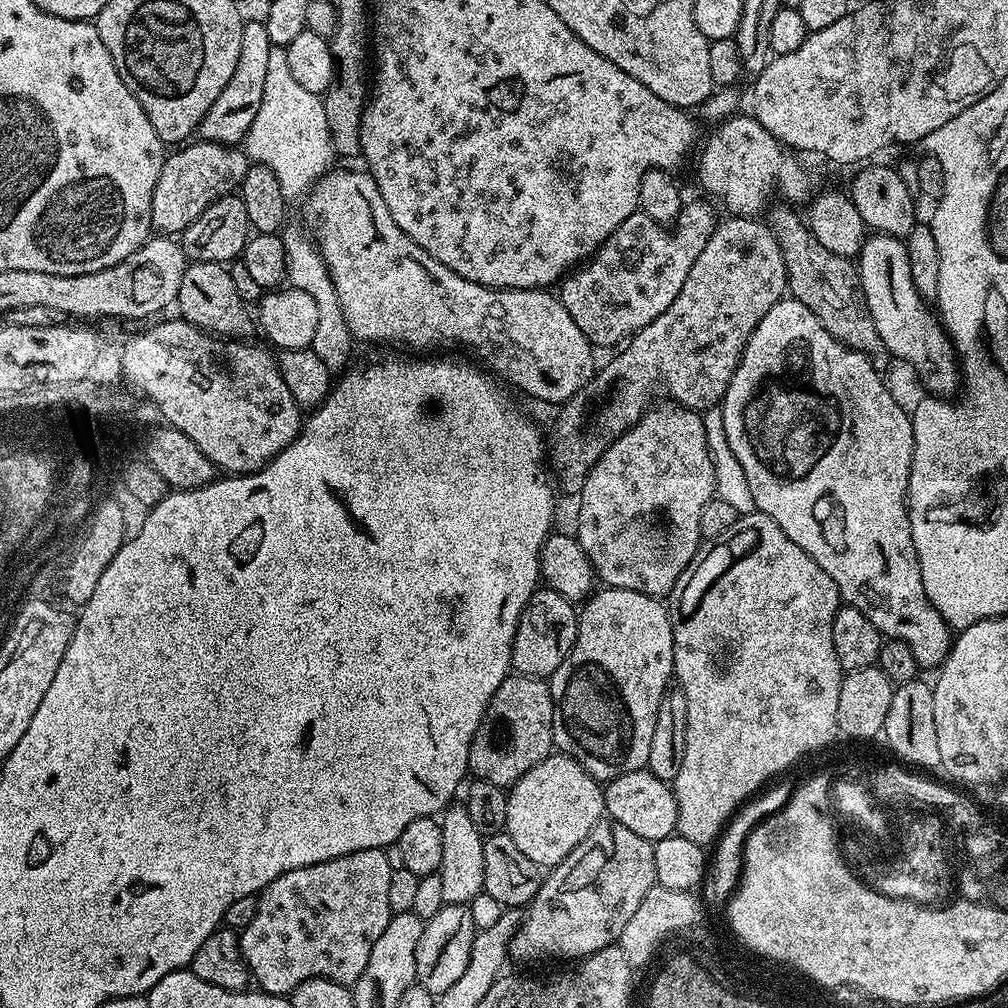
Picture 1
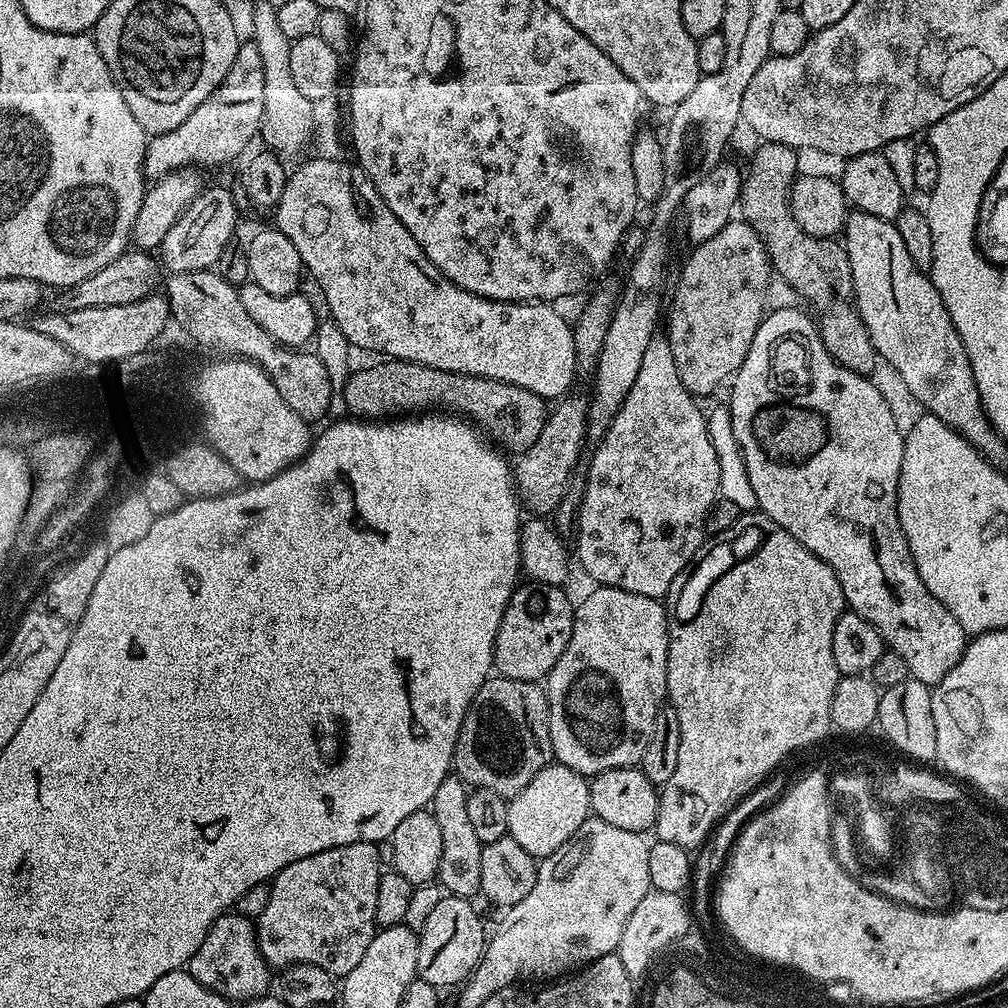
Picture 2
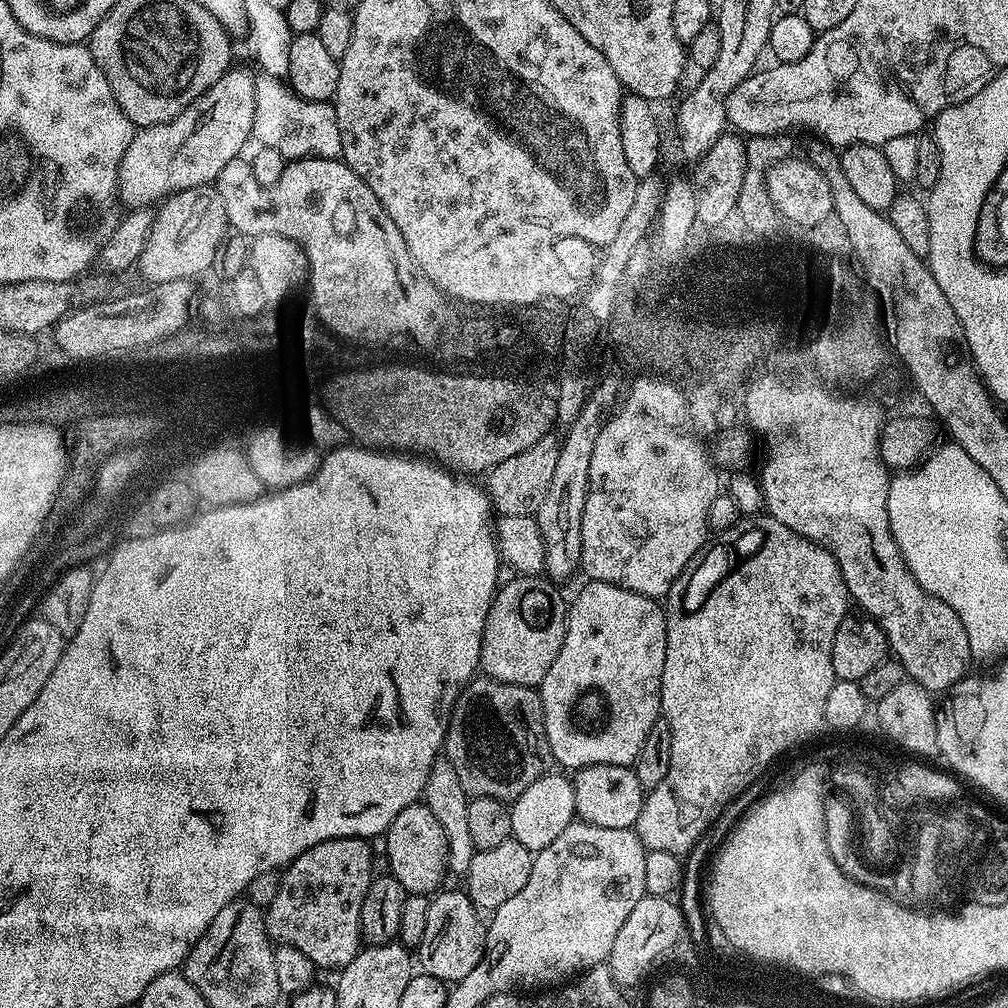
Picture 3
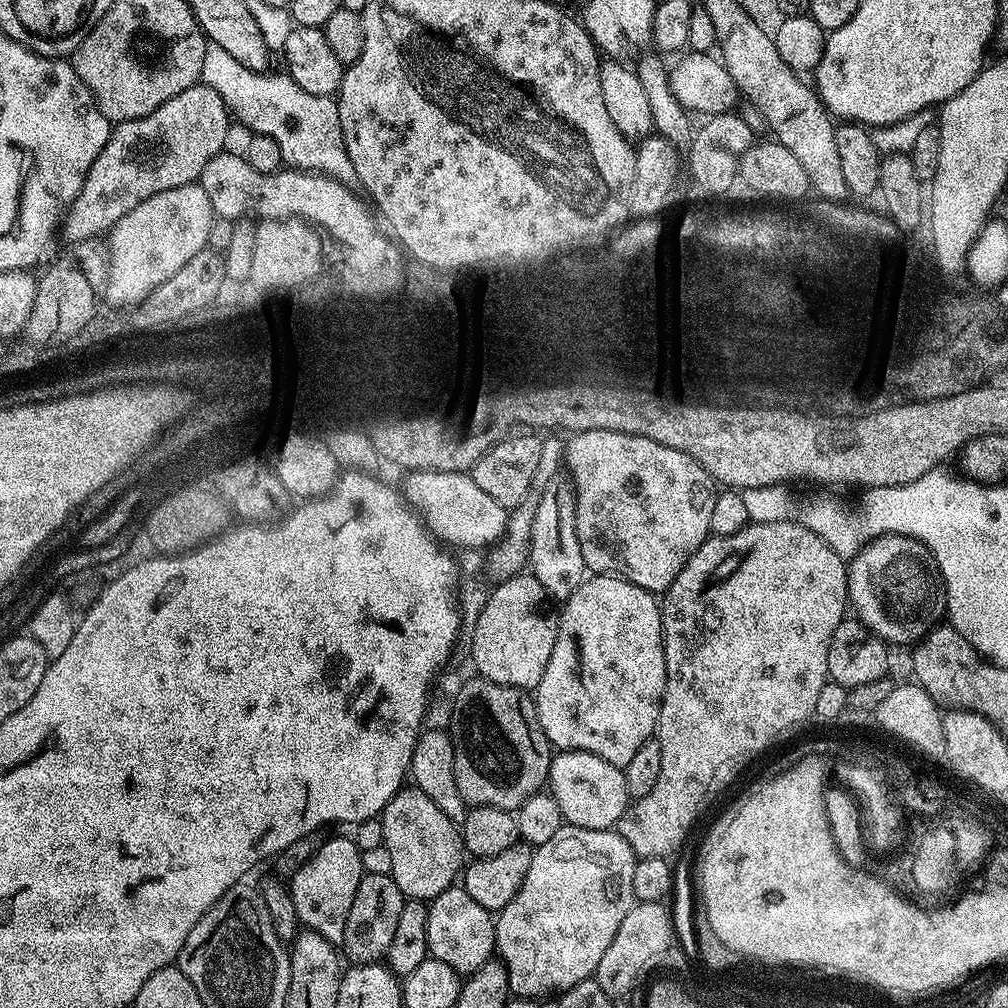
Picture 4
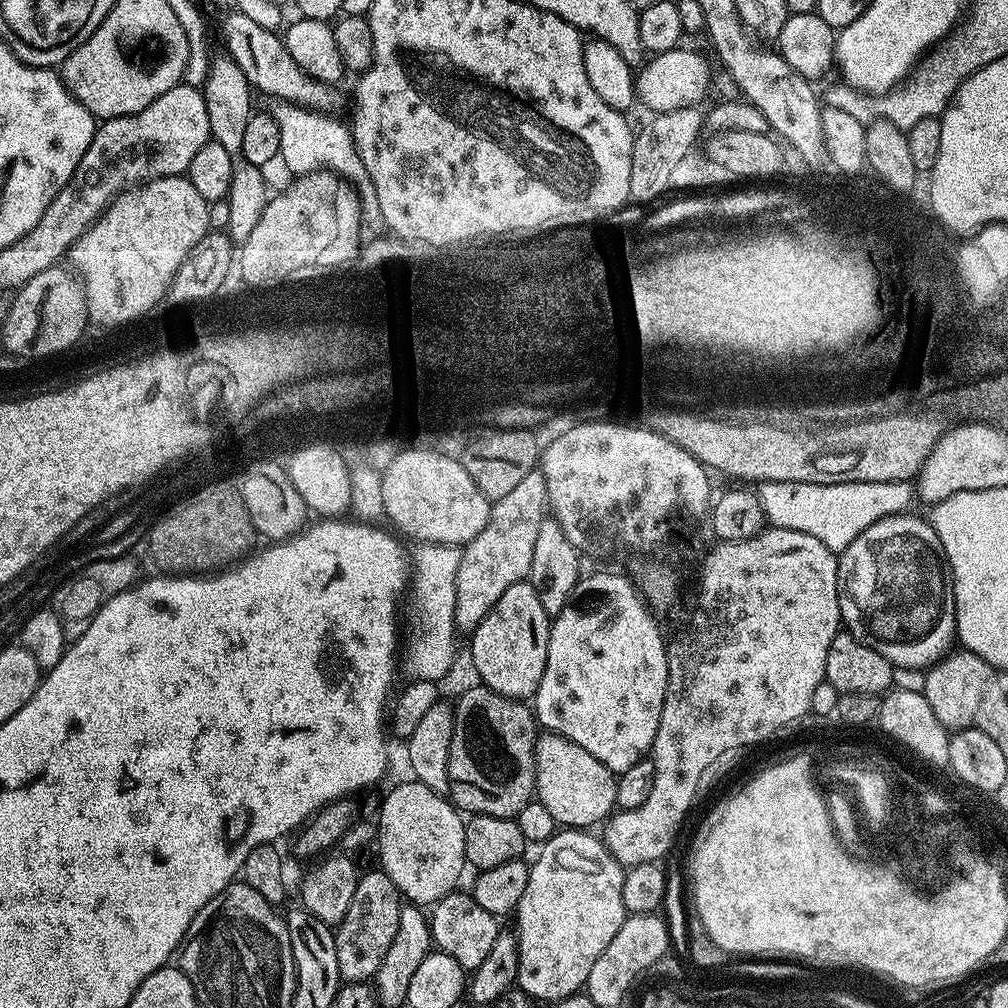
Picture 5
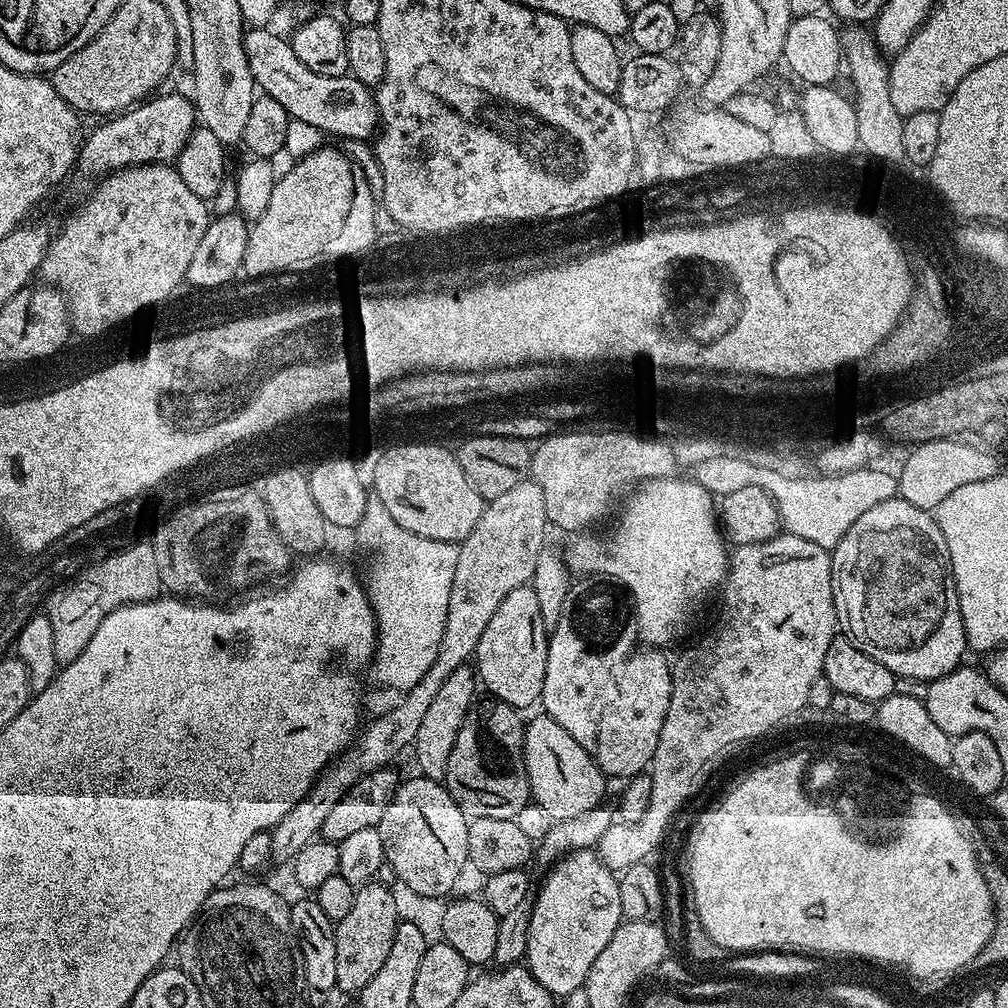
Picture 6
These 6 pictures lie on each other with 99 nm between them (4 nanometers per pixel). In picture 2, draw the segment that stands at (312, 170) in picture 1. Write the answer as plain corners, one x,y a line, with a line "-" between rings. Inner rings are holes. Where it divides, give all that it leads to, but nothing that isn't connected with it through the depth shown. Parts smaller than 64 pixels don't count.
266,2
252,12
251,39
258,46
258,54
262,54
262,74
266,74
266,98
264,99
264,121
260,123
259,139
265,140
267,147
281,157
296,156
314,136
312,122
313,101
302,98
302,93
294,87
294,77
290,75
290,46
292,41
282,34
278,26
276,9

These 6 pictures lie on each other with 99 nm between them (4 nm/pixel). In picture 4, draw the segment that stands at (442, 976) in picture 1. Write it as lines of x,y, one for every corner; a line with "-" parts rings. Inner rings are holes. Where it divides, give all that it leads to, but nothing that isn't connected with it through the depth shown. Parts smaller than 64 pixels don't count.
462,886
448,888
428,904
428,955
438,962
446,962
461,974
476,972
496,951
496,921

